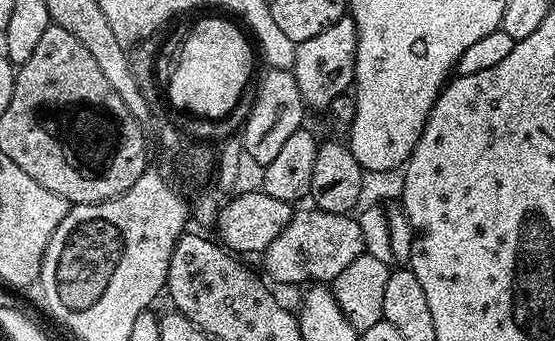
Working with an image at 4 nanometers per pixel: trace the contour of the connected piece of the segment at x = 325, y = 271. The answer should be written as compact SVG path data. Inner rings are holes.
M297 209L281 233L263 251L264 266L273 283L328 284L365 251L359 221L348 214Z

